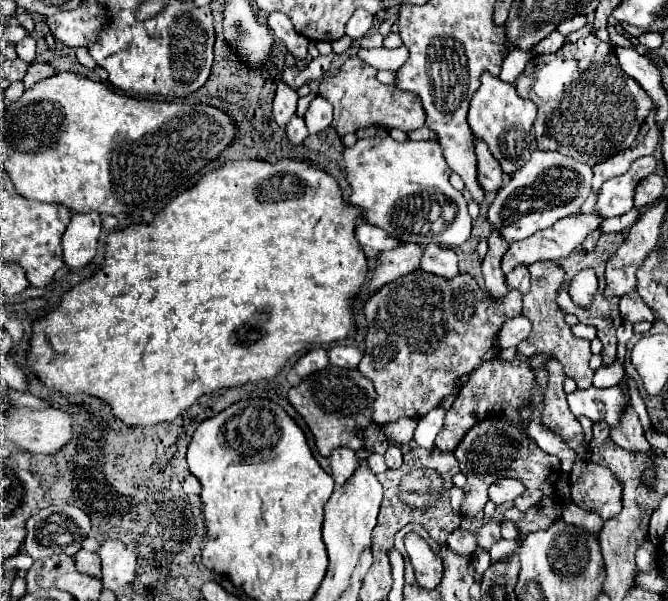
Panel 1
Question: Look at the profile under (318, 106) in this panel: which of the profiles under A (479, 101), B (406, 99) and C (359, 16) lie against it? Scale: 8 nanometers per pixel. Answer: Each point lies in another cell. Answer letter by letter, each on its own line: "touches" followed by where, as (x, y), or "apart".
A: apart
B: touches (331, 106)
C: apart

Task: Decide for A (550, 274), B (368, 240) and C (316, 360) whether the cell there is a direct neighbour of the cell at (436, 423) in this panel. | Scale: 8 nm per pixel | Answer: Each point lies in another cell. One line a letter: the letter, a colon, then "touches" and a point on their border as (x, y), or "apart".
A: apart
B: apart
C: apart

